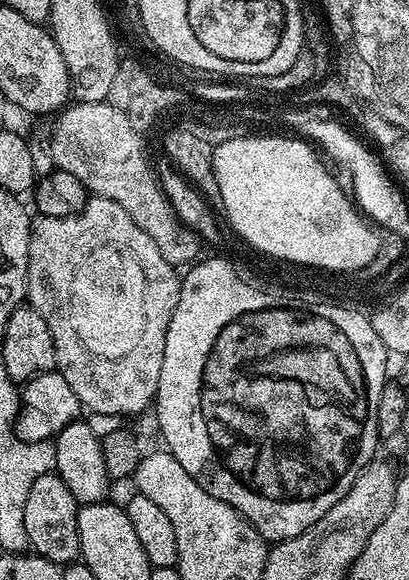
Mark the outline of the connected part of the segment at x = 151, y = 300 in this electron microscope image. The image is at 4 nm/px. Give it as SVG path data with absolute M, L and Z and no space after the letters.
M97 195L91 196L86 205L76 215L67 217L44 217L39 216L30 227L30 246L28 247L28 287L26 296L28 304L40 315L44 315L44 323L48 323L48 331L52 331L52 343L56 351L57 372L68 379L68 387L76 391L76 399L83 410L91 413L103 413L114 415L117 419L134 417L151 408L154 396L160 383L160 366L164 364L164 339L168 335L168 323L172 323L172 311L176 311L176 303L180 299L180 273L175 266L160 255L156 243L132 223L128 211L120 207L120 203L112 203L112 199L104 199Z

